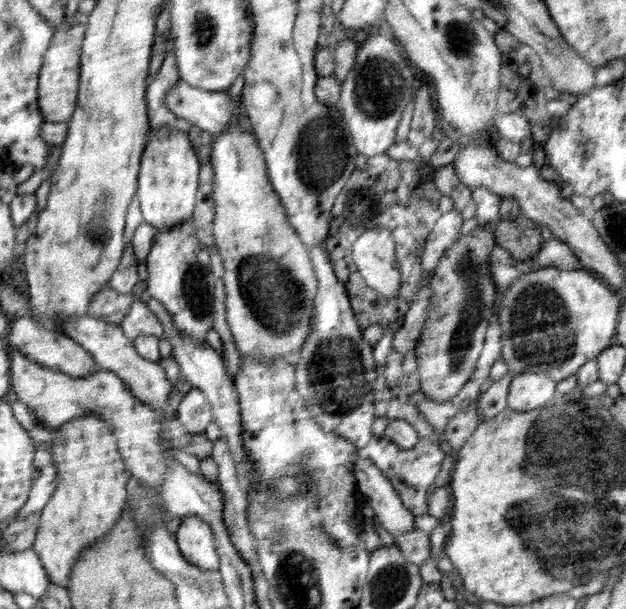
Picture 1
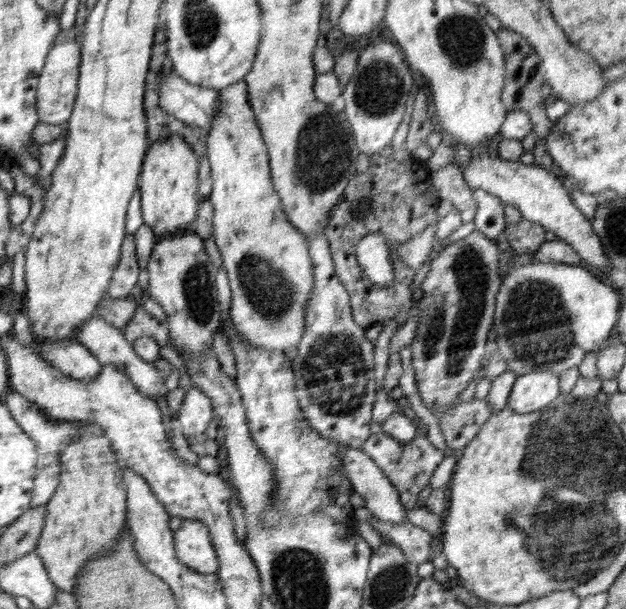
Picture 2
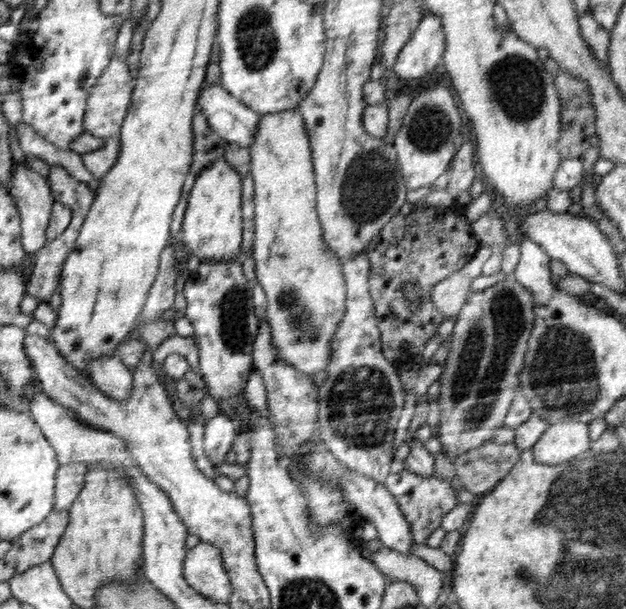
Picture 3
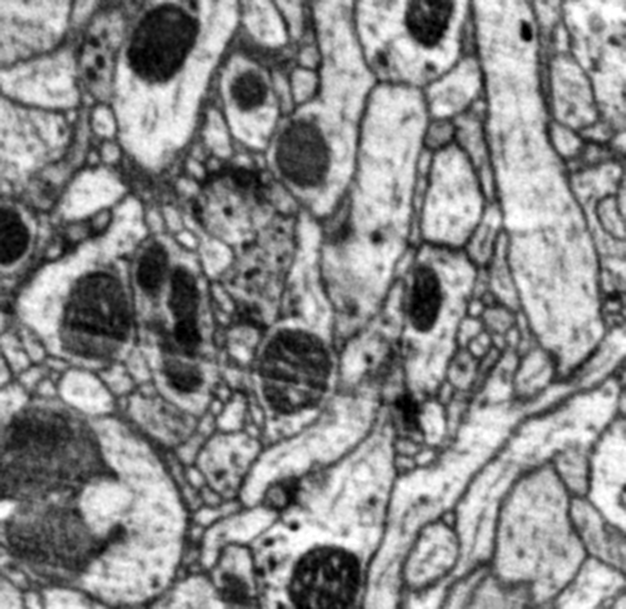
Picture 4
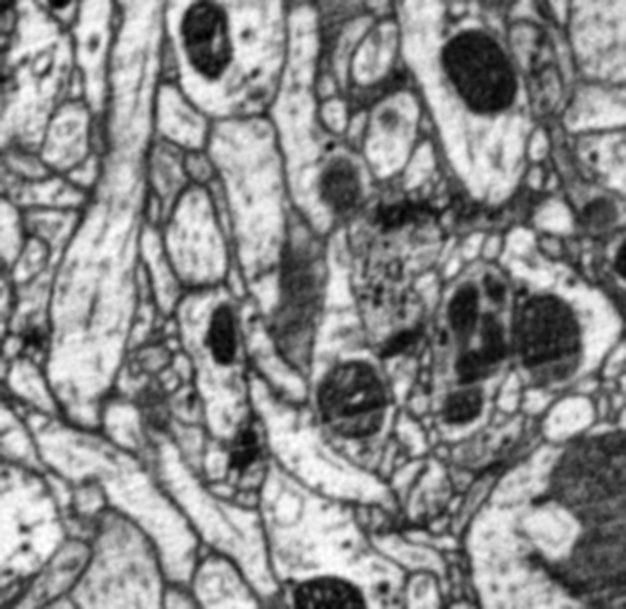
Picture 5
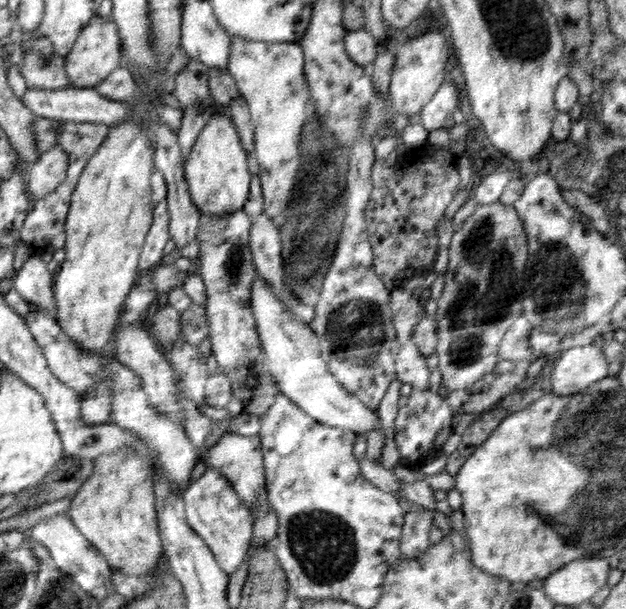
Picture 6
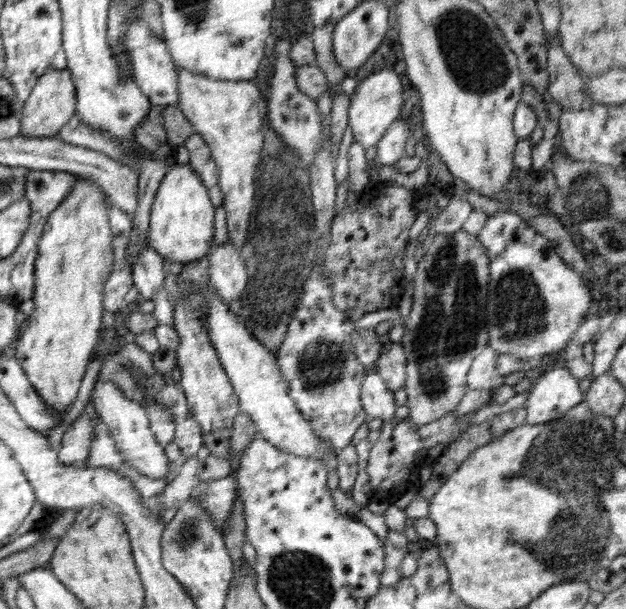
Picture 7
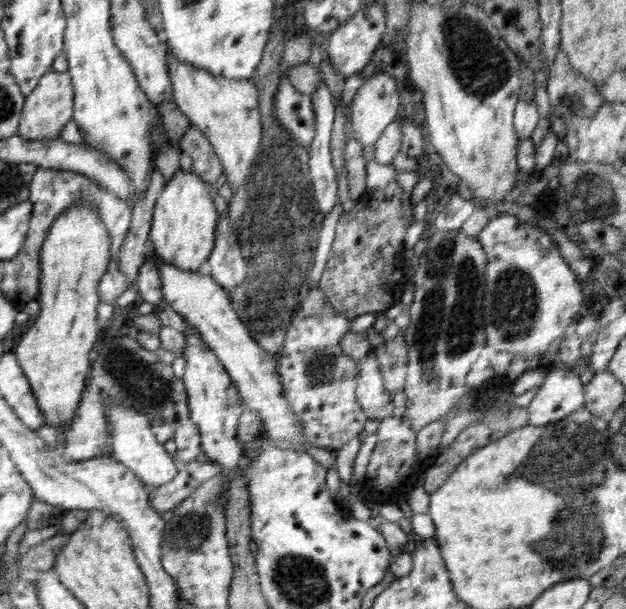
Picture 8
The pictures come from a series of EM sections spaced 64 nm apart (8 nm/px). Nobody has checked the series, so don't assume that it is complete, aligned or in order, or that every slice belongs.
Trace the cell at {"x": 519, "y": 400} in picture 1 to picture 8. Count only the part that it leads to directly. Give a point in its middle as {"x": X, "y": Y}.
{"x": 563, "y": 393}

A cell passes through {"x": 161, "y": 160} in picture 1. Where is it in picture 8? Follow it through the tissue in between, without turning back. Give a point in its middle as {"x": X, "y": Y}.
{"x": 184, "y": 226}

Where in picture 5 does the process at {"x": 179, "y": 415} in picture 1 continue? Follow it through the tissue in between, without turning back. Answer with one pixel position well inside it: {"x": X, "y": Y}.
{"x": 217, "y": 459}

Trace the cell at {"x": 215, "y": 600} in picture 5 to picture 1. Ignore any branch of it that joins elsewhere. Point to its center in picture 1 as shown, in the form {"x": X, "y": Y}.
{"x": 195, "y": 539}

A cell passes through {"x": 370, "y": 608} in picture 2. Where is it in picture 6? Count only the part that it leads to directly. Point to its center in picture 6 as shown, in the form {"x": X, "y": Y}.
{"x": 416, "y": 530}

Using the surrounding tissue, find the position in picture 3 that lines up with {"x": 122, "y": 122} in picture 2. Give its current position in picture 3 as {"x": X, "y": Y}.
{"x": 171, "y": 139}

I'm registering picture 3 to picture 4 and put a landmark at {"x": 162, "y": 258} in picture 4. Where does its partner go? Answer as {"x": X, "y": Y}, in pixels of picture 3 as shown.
{"x": 500, "y": 303}

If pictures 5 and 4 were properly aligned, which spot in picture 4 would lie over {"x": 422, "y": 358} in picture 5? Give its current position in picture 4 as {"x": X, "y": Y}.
{"x": 225, "y": 330}

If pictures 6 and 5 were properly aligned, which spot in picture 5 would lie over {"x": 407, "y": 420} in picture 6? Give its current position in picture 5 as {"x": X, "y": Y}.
{"x": 406, "y": 483}

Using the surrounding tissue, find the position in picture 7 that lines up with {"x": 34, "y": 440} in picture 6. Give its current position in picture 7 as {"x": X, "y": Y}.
{"x": 8, "y": 490}

